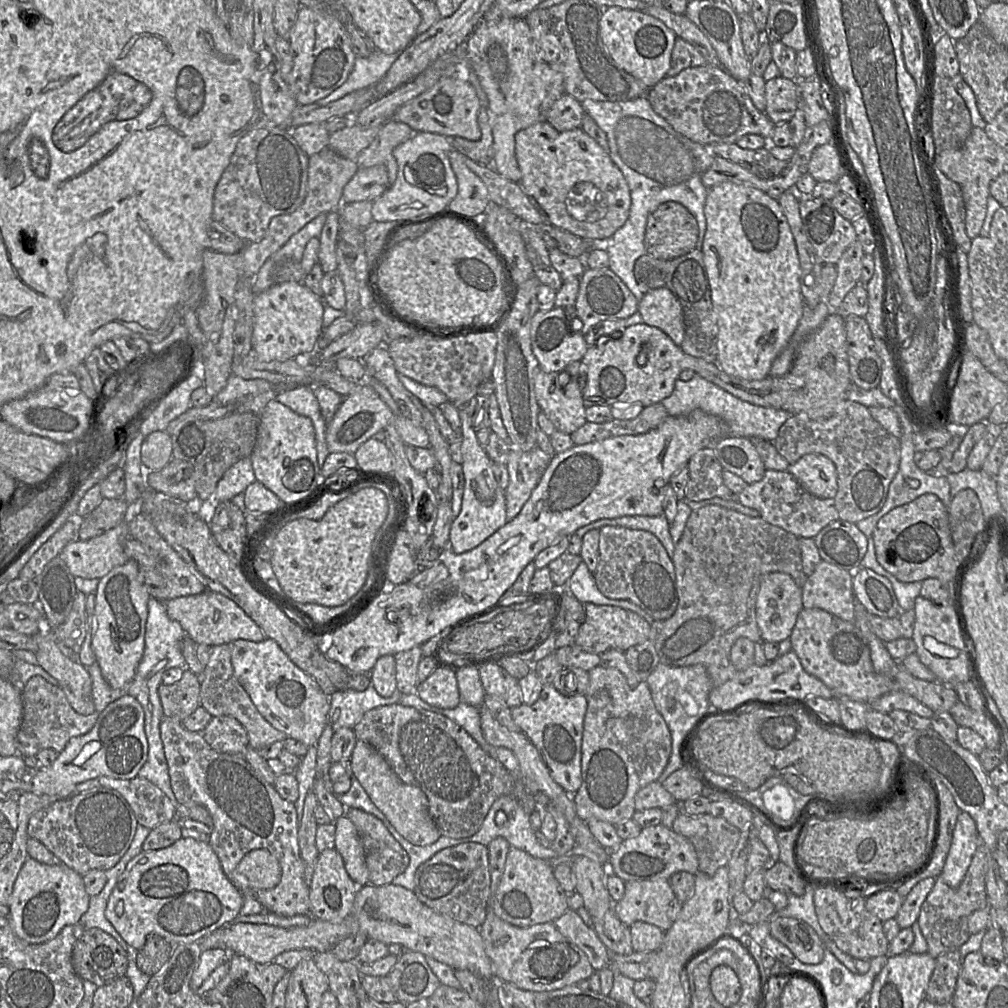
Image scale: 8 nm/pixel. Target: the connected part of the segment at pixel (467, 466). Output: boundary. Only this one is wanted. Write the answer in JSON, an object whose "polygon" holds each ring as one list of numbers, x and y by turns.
{"polygon":[[466,406,458,409,462,428,461,453,463,460,461,465,465,477,465,488,460,513,450,527,449,548,455,554,462,554,480,545,508,520,504,490,498,485,492,471,494,463,477,440,477,432,470,425]]}

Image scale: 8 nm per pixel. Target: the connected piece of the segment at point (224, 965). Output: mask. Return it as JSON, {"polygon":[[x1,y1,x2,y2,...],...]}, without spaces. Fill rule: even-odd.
{"polygon":[[226,949,203,951,190,981,193,992,204,997,213,990,228,973,232,955]]}

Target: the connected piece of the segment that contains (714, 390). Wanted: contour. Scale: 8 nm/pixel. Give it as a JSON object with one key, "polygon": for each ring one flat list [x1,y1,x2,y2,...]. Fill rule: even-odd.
{"polygon":[[695,374,689,380,677,379,673,392,662,400,661,404,670,416,684,416,699,409,725,422,728,426,728,436,757,437,771,442,778,436,781,426,792,416,786,410,762,407,743,401,699,374]]}

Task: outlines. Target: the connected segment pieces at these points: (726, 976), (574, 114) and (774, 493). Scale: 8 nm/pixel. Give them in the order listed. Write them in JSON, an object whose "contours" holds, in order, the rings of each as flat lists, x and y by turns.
{"contours":[[[726,965,715,967,709,981,713,996,722,1006,731,1007,739,1001,741,985,732,968]],[[563,94,551,107,546,122,558,131,580,128,585,112,579,101]],[[766,469,761,480,748,484,737,494,737,500,743,506,757,510,767,523,796,537,814,538,821,529,839,519,834,499,808,493,788,471]]]}

